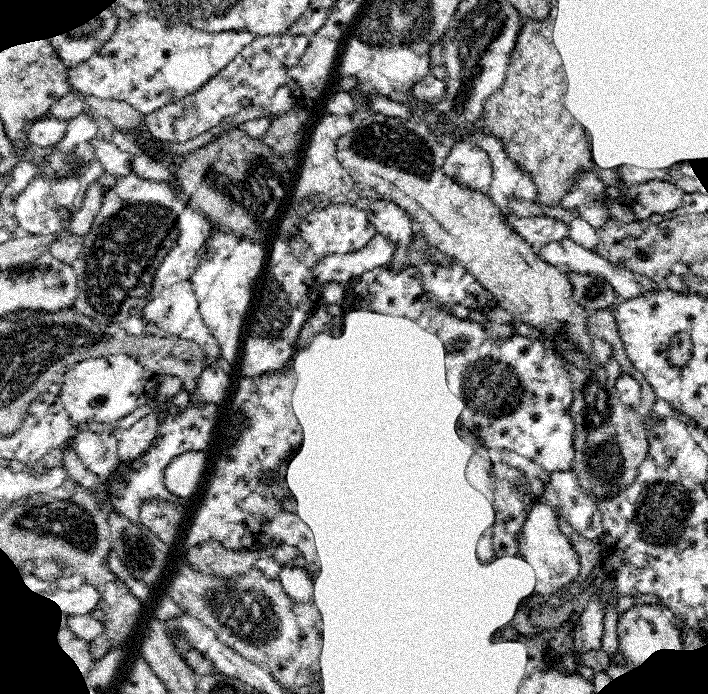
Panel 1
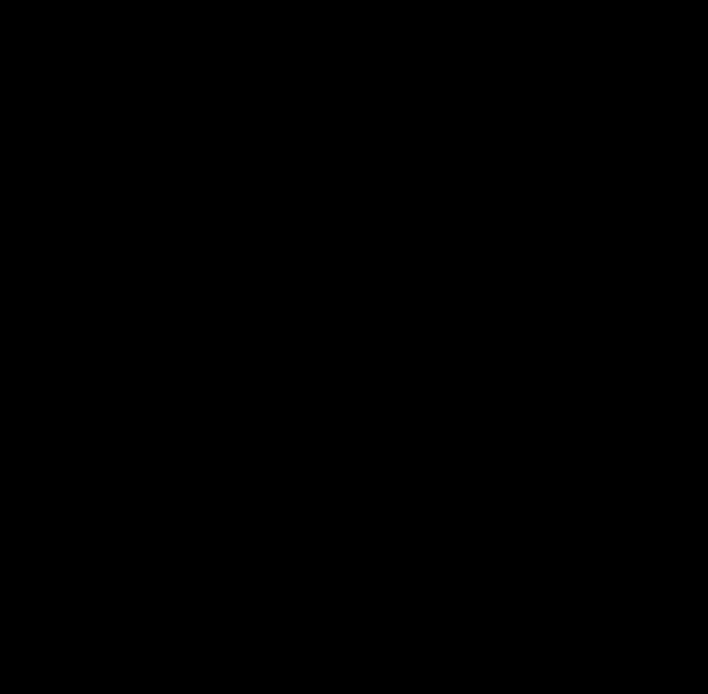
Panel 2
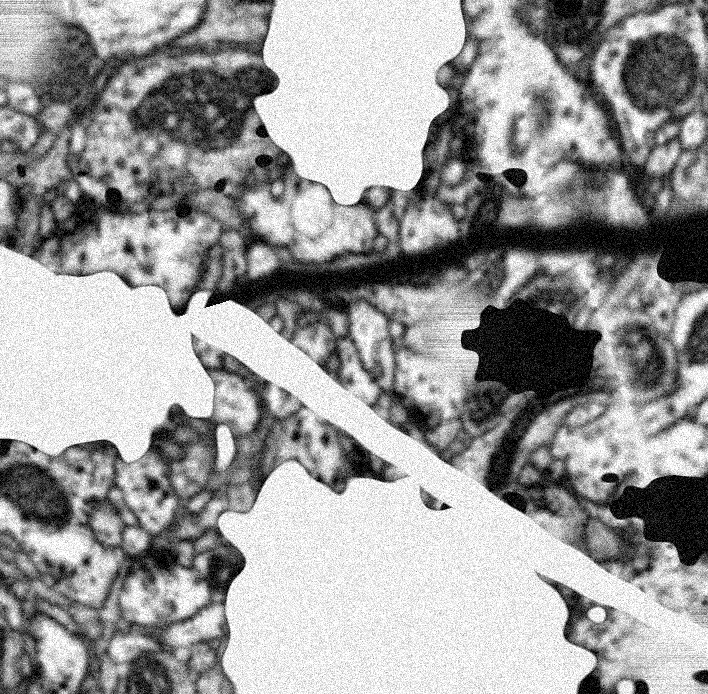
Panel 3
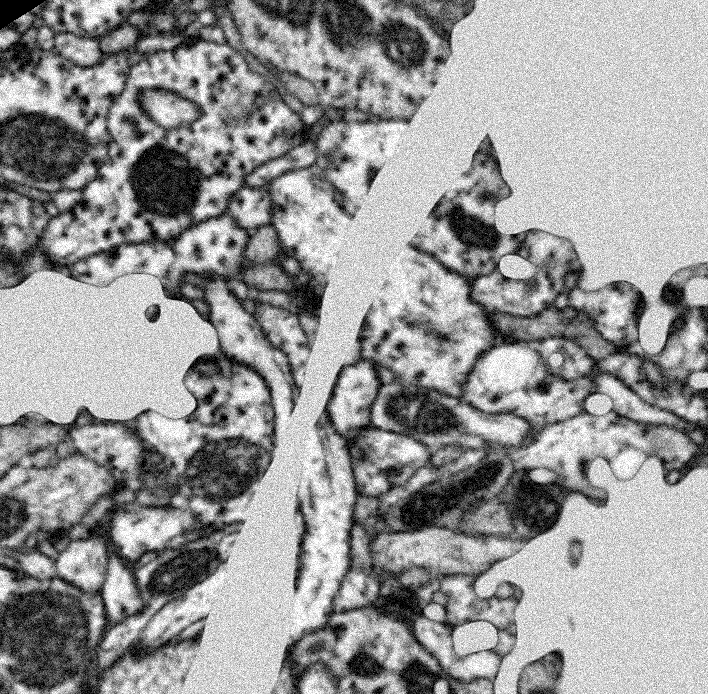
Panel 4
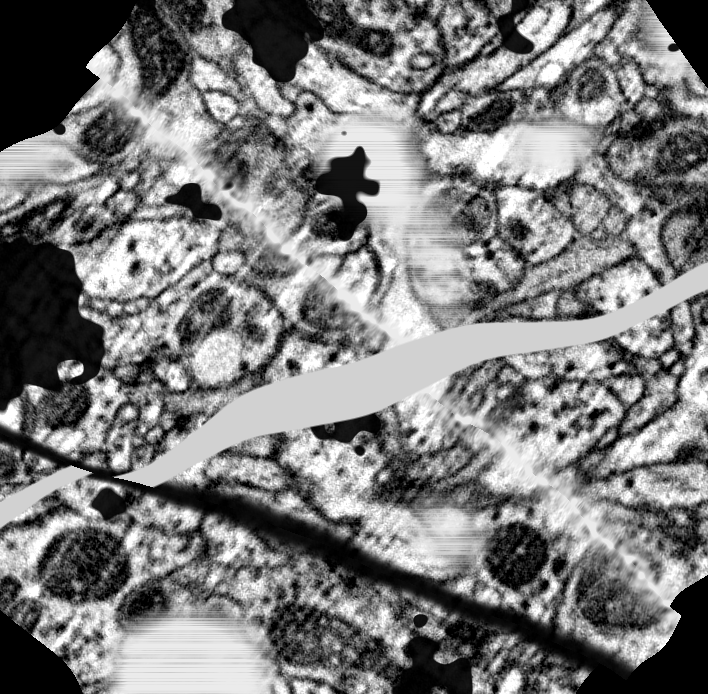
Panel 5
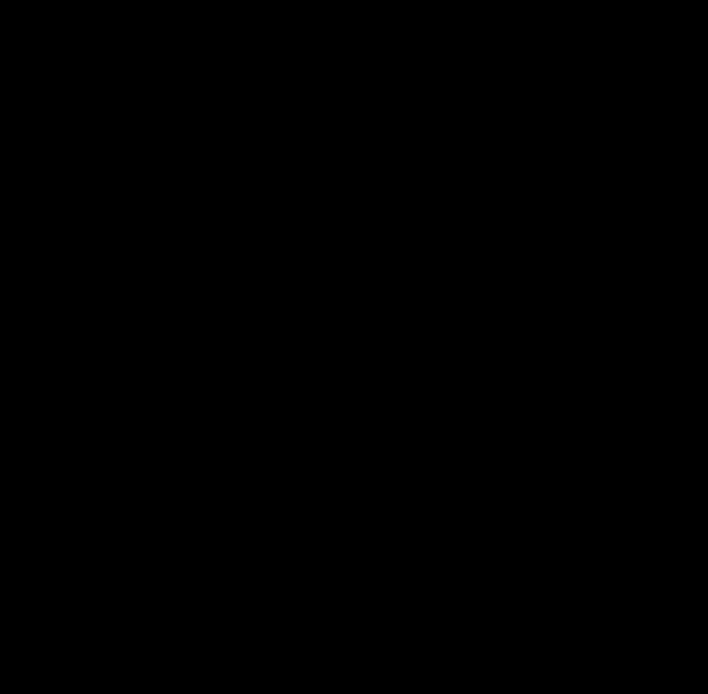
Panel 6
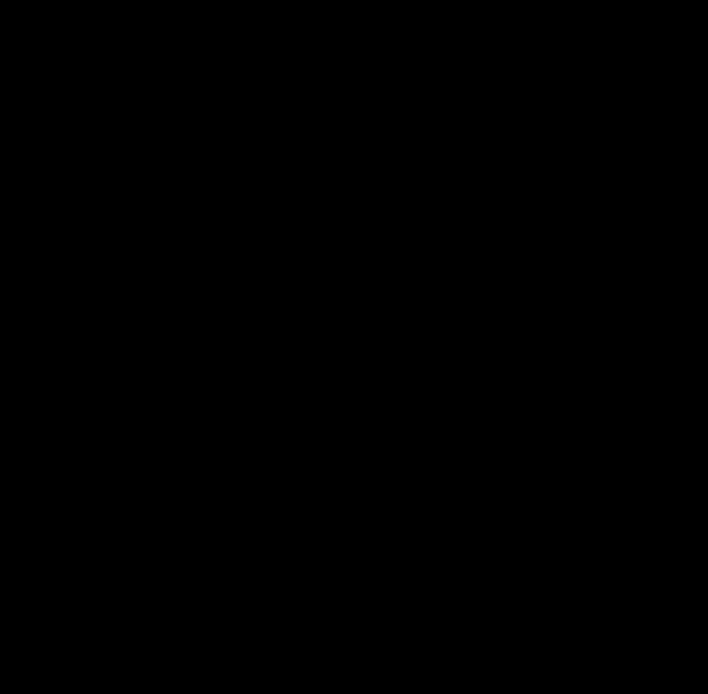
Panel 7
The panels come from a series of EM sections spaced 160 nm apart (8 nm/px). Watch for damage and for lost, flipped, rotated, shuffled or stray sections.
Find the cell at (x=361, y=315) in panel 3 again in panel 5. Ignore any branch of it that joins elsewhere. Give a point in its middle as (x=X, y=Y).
(x=358, y=280)

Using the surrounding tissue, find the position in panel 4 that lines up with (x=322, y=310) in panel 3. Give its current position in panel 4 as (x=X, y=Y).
(x=310, y=315)

